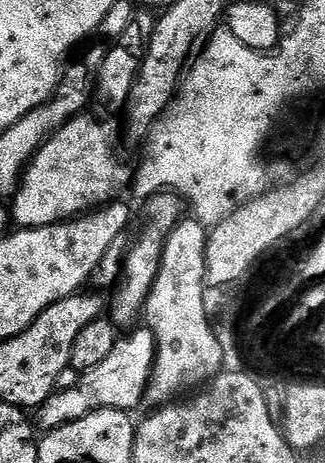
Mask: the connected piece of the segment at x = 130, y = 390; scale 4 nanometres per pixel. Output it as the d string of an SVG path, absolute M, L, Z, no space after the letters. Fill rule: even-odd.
M142 329L132 330L130 333L124 334L117 343L113 345L113 351L109 353L105 361L101 361L99 365L82 372L79 380L72 388L65 390L56 390L54 395L48 397L43 402L42 407L38 408L39 415L38 426L44 432L54 431L56 427L64 427L67 423L77 421L81 417L85 417L94 411L101 409L117 409L128 413L134 412L134 407L144 402L144 395L147 389L147 383L150 381L151 371L154 369L155 363L155 339L151 330Z

